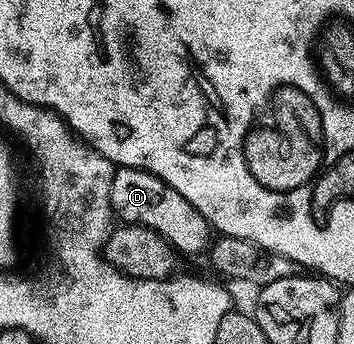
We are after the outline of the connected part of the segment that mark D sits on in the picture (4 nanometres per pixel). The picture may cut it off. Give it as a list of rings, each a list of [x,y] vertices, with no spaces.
[[[117,167],[111,181],[111,199],[114,216],[122,224],[138,223],[141,227],[149,227],[162,239],[168,241],[174,252],[193,255],[196,251],[204,252],[211,241],[211,228],[206,219],[187,201],[187,197],[179,197],[171,185],[167,185],[159,177],[134,167]]]

